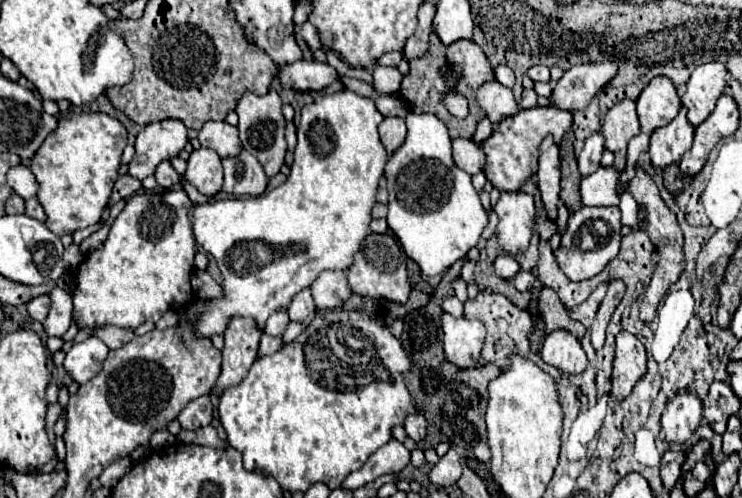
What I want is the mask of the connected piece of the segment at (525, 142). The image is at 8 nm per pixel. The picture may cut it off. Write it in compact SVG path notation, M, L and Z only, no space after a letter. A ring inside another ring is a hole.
M534 107L518 111L512 117L506 117L498 129L482 143L482 149L488 157L484 173L488 181L498 191L520 191L524 183L536 173L538 167L538 145L546 135L554 137L554 143L560 143L564 133L572 127L572 113L556 107Z

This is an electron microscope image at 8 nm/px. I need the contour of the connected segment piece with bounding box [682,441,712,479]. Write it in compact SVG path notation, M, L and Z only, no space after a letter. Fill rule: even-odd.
M698 441L698 443L686 453L686 461L684 461L684 465L682 465L682 479L684 479L684 477L690 477L690 471L692 471L692 467L694 467L698 461L706 461L708 465L712 465L710 443L708 443L708 441Z

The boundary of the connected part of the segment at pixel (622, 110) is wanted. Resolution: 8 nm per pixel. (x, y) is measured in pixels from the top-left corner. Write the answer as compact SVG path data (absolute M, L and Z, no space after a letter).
M624 99L616 103L602 125L600 131L606 139L606 149L614 153L614 169L624 171L626 165L626 147L628 141L640 133L640 123L636 117L636 103L630 99Z

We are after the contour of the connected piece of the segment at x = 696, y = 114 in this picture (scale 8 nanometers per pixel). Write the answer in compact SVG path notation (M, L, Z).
M706 63L694 69L686 91L682 95L682 103L688 107L690 125L700 125L714 109L716 99L722 95L726 85L726 67L722 63Z

